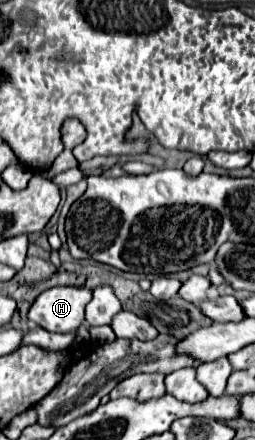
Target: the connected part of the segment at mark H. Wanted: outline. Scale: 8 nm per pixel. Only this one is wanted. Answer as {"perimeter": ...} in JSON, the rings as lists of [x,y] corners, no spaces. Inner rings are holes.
{"perimeter":[[[50,288],[36,298],[28,318],[48,332],[76,332],[84,324],[84,308],[90,298],[92,290],[88,288]]]}

